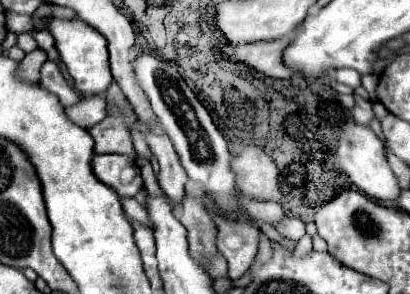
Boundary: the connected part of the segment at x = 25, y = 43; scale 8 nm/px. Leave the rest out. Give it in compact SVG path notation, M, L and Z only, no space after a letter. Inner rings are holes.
M21 33L17 35L17 47L29 53L37 48L37 43L31 33Z

